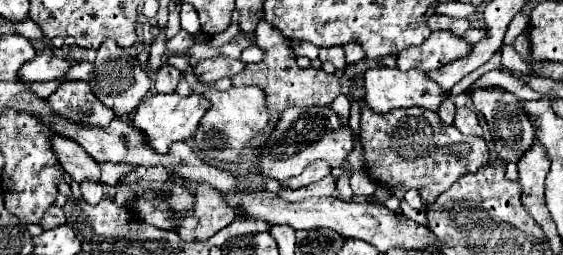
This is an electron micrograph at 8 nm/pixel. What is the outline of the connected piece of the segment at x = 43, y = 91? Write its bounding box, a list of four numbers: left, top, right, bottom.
[27,80,63,98]

